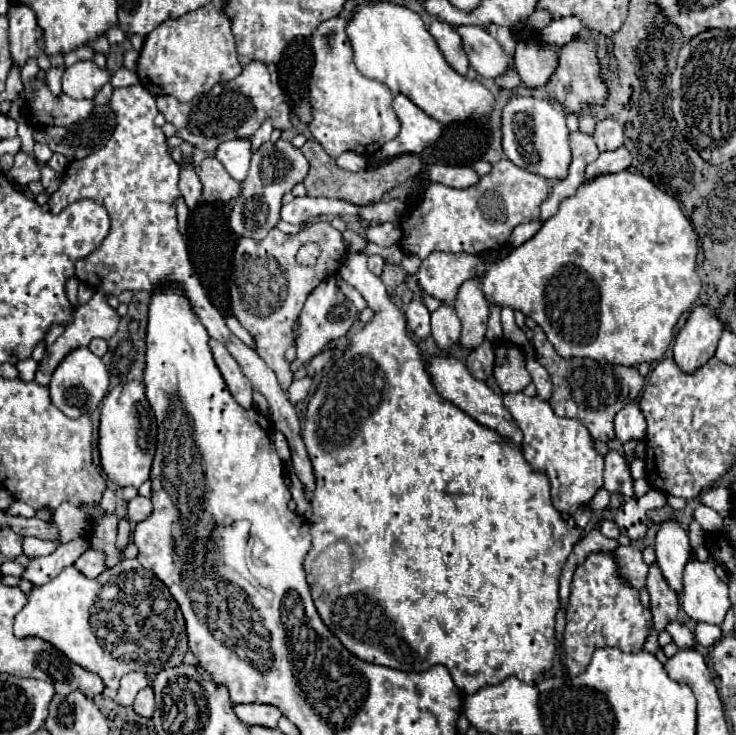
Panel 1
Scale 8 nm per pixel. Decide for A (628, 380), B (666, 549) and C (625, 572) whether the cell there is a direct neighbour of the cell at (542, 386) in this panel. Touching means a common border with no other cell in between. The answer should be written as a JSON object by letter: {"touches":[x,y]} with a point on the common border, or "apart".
{"A":{"touches":[548,374]},"B":"apart","C":"apart"}

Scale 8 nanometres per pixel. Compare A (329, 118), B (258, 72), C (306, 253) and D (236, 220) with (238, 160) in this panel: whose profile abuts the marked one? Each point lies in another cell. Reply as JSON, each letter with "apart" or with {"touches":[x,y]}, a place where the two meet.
{"A":"apart","B":{"touches":[231,140]},"C":"apart","D":{"touches":[248,168]}}

